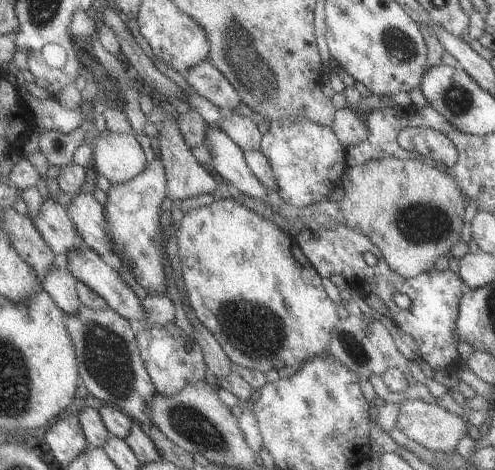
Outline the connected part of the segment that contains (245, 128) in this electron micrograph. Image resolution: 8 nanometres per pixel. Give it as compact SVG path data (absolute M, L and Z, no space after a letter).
M237 112L227 114L218 121L218 126L243 151L259 151L263 134L257 129L251 117L243 116Z

